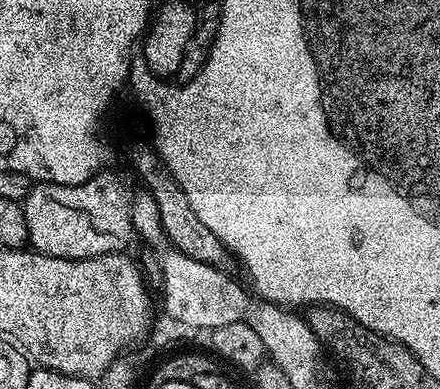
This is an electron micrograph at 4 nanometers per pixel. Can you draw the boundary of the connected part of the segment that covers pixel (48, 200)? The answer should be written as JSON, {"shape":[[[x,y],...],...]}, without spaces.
{"shape":[[[109,172],[97,173],[78,185],[34,184],[23,202],[28,244],[38,253],[68,261],[128,250],[129,240],[135,237],[131,201],[125,198],[120,179]]]}

